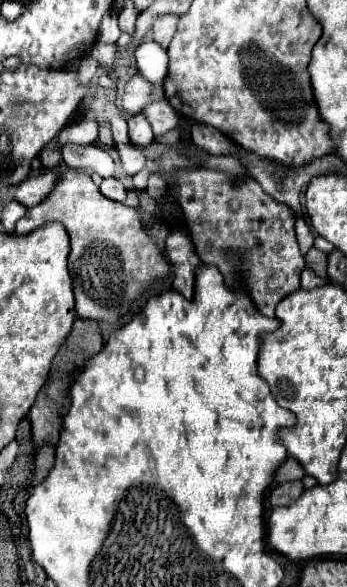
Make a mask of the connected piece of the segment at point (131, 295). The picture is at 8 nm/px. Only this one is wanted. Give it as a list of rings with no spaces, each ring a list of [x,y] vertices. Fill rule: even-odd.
[[[64,169],[60,177],[50,197],[28,209],[16,223],[16,235],[28,235],[48,221],[60,221],[72,245],[68,269],[74,283],[78,317],[116,323],[132,313],[132,303],[136,303],[154,281],[170,275],[170,265],[150,239],[150,231],[140,221],[138,209],[106,199],[92,183],[90,175],[82,171]]]

